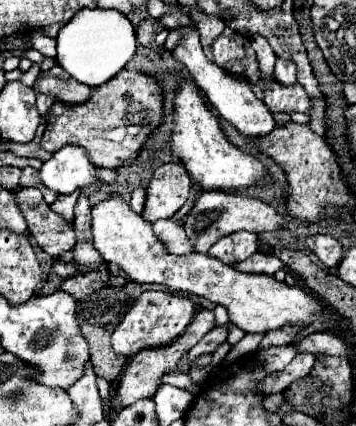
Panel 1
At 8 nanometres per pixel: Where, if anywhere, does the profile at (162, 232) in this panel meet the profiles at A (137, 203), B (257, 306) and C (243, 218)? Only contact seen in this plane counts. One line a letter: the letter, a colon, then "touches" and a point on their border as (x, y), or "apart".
A: apart
B: touches (166, 247)
C: touches (187, 235)

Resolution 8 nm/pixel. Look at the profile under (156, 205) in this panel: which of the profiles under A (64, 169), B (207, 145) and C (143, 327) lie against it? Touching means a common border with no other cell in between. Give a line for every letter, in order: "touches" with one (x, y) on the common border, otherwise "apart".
A: apart
B: touches (186, 171)
C: apart

